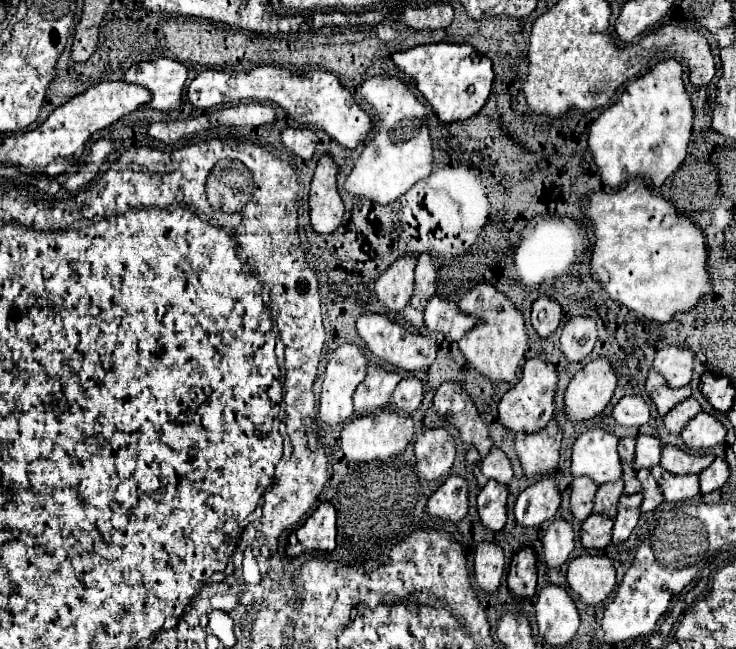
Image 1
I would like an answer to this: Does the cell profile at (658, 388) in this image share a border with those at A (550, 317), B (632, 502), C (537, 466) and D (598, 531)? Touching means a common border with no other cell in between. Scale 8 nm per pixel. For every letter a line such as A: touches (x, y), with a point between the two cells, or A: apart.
A: apart
B: apart
C: apart
D: apart

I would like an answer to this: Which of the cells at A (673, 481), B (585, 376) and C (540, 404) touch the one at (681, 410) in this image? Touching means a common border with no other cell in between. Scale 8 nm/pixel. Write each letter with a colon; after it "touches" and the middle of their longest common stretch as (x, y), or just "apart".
A: apart
B: apart
C: apart

